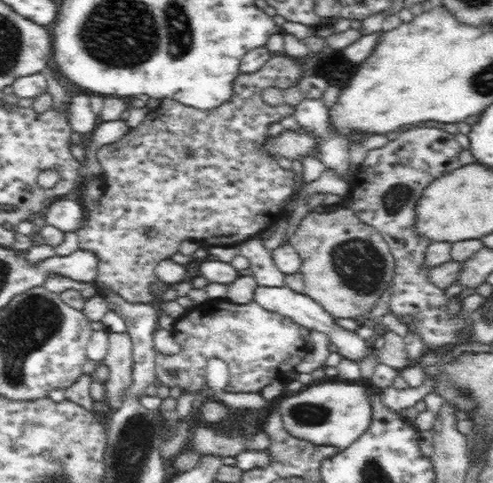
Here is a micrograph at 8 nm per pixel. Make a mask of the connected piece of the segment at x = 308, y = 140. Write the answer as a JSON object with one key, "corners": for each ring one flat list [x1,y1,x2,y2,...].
{"corners":[[300,126,297,130,285,129,275,136,268,135,263,148,276,161,281,158,289,161,302,161,309,157,317,159,321,152,320,144,319,138,314,133]]}

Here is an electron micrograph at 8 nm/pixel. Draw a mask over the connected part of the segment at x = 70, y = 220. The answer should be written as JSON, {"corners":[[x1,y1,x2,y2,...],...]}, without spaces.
{"corners":[[54,199,46,205,43,218,62,232,75,232,84,224,86,213,78,200]]}

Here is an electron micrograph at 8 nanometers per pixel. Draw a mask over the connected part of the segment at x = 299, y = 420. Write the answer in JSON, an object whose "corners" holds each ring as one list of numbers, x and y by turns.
{"corners":[[334,377,315,381,313,386,306,386,296,395,285,397,278,404,278,412,283,422,283,429,290,436,305,440,314,445,348,448,372,424,372,403,370,396,374,390,362,386,362,382,348,382]]}

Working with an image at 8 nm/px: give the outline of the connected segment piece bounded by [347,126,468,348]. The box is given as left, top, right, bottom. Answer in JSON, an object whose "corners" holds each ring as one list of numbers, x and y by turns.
{"corners":[[415,127,413,129,391,136,391,141,382,146,368,152,366,160,360,164,356,170,354,177,350,180,350,194,348,195,347,205,354,209,356,215,363,224,373,226,383,236,389,244,390,252,393,254,393,282,395,284,394,294,390,296,389,310,398,316,406,316,406,314,416,314,418,320,414,322,414,326,422,332,419,338,428,348,444,348,444,346,452,346,458,344,458,334,462,330,468,330,468,322,458,316,456,320,448,320,446,316,446,298,444,294,434,286,432,281,428,279,430,269,424,267,424,258,426,250,430,244,429,239,424,235,418,235,414,224,416,224,416,204,421,197,421,192,425,186,432,182,435,178,444,176,460,167,458,155,464,148,454,140,452,133,446,130,438,130,437,127]]}

